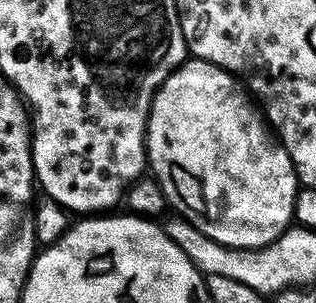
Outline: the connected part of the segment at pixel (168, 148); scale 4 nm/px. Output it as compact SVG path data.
M191 57L175 68L164 80L164 84L160 84L160 88L154 93L154 99L150 105L150 115L146 121L146 160L149 173L154 181L160 184L169 209L177 217L188 220L196 229L204 232L204 236L216 240L216 244L224 244L228 248L236 248L237 250L255 250L275 242L285 230L290 229L295 221L294 205L298 199L300 183L298 174L294 171L292 160L286 149L282 147L281 142L278 141L265 117L260 113L259 107L252 101L251 95L244 89L243 83L222 66Z

